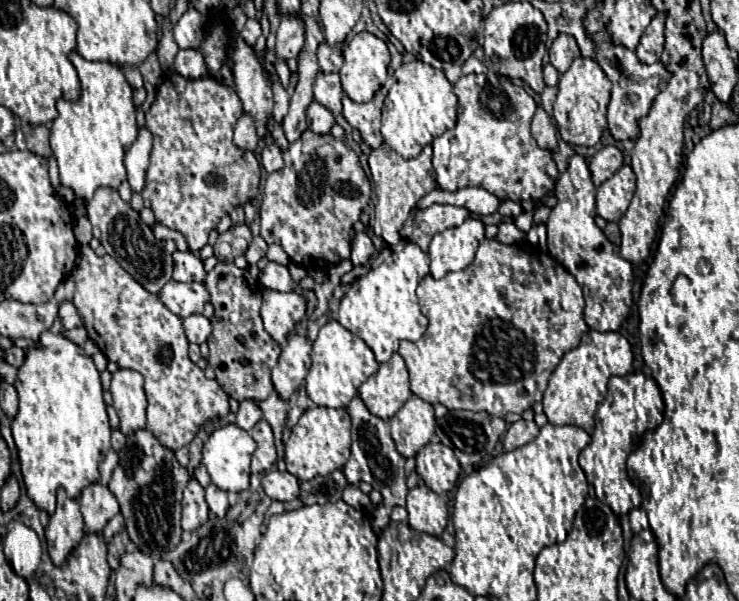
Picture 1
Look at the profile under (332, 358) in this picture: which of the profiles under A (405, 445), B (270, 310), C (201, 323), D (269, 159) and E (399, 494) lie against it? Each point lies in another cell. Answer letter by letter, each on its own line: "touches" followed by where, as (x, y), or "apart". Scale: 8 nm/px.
A: apart
B: apart
C: apart
D: apart
E: touches (351, 400)

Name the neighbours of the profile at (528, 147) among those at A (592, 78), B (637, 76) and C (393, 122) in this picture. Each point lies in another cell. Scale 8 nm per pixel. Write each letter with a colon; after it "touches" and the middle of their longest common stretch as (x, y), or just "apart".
A: apart
B: apart
C: touches (456, 116)

